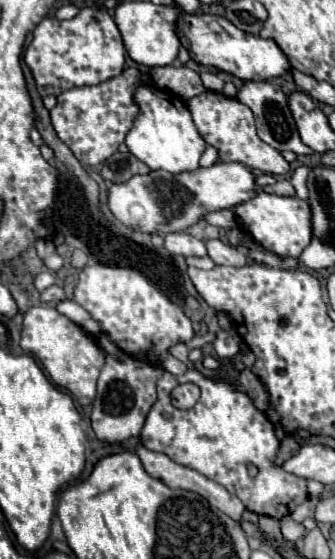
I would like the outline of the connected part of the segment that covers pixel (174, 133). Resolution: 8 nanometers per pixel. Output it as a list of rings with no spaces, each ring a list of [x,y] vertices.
[[[141,84],[137,88],[135,102],[139,106],[139,116],[135,118],[135,124],[125,138],[129,152],[137,156],[141,162],[145,162],[151,170],[165,170],[171,174],[197,170],[199,158],[205,152],[207,144],[197,132],[187,104],[175,94],[161,92],[147,84]]]

